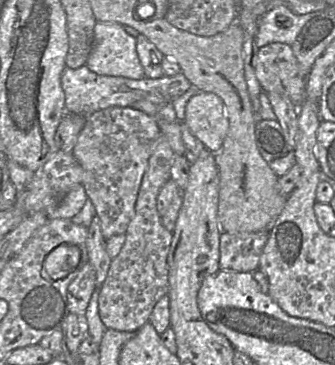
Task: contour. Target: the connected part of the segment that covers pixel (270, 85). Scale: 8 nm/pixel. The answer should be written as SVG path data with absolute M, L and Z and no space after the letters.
M275 42L257 49L252 67L266 94L285 95L296 106L304 102L306 75L299 67L292 46Z

